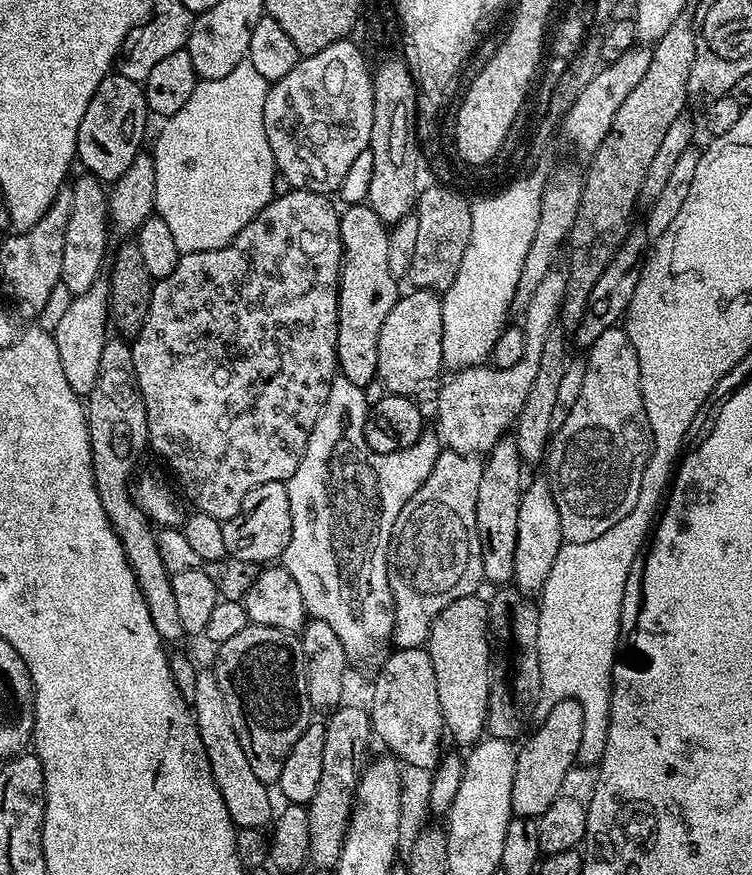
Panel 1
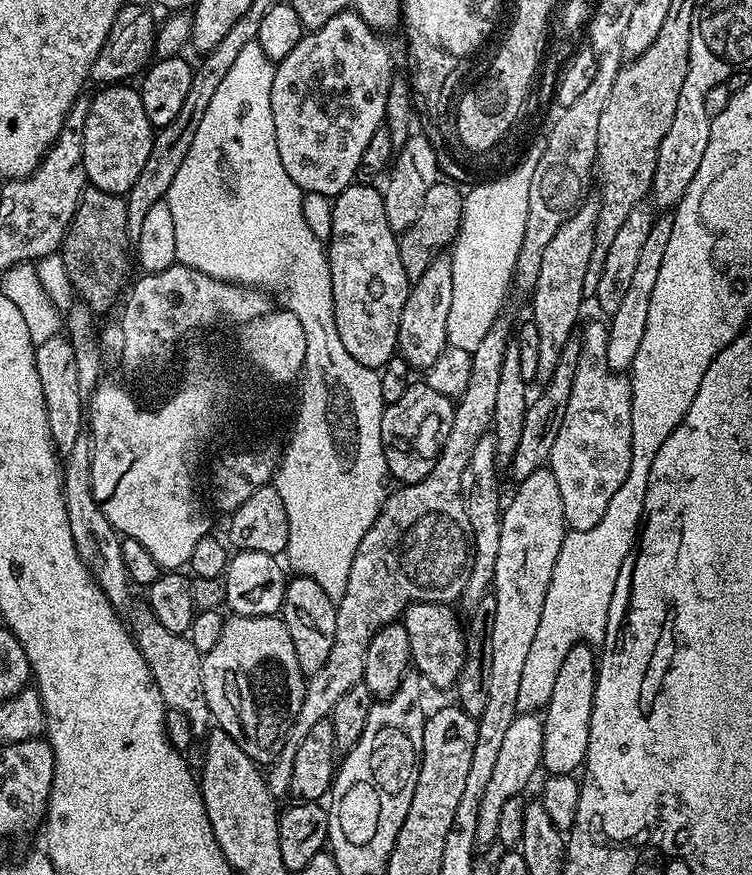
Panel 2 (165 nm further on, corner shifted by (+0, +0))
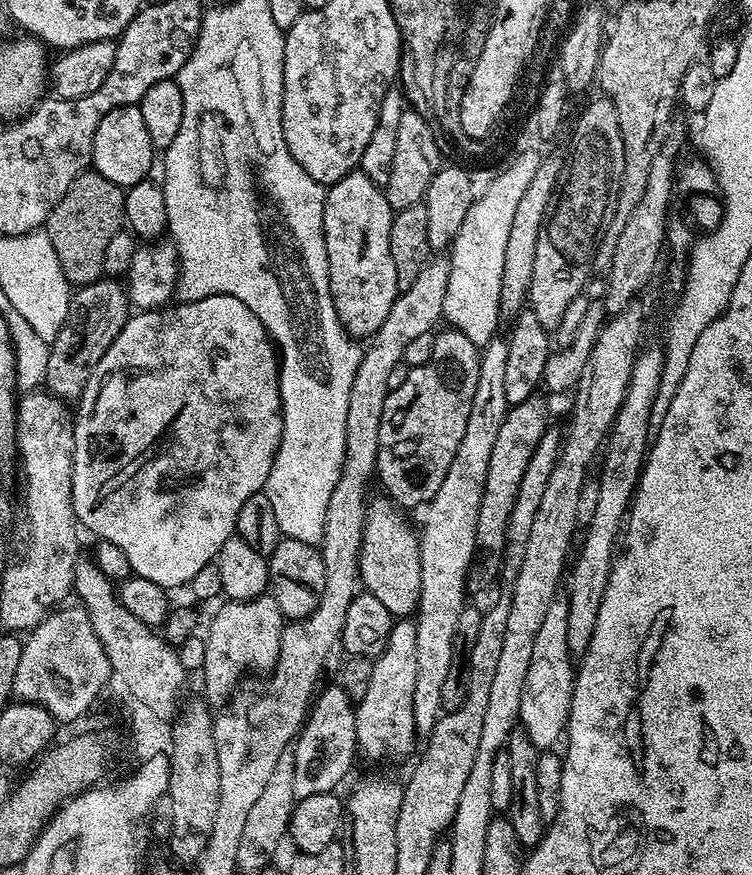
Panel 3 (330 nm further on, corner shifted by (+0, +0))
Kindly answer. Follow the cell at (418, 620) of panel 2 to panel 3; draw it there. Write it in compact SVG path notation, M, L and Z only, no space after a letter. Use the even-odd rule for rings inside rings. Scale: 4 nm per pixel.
M390 498L384 500L373 499L368 505L368 516L364 519L364 533L360 546L360 582L361 585L386 610L390 610L393 618L408 618L419 609L420 591L422 590L422 562L420 561L420 538L417 529L408 525L408 520L403 511Z

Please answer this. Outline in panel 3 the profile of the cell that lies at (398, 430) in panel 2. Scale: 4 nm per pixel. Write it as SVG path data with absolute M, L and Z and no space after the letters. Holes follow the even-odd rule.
M448 326L445 329L445 332L435 333L434 350L428 361L417 368L410 368L407 377L389 391L386 406L382 406L375 475L384 483L384 488L388 491L385 493L404 510L427 506L434 494L438 494L438 486L442 486L446 470L450 470L450 462L454 462L454 454L458 454L462 434L466 434L470 402L474 402L474 389L478 386L480 352L477 344L470 342L470 338L466 338L466 334L462 334L457 328Z

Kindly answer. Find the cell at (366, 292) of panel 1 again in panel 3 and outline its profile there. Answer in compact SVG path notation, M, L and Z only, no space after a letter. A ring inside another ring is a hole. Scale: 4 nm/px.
M359 170L327 189L324 198L324 241L330 274L330 294L341 326L353 338L371 338L380 329L382 322L386 322L386 314L390 314L390 306L394 306L400 292L398 274L394 274L394 258L390 258L393 215L394 209L388 205L383 187L370 182L370 178L366 178L366 174Z

